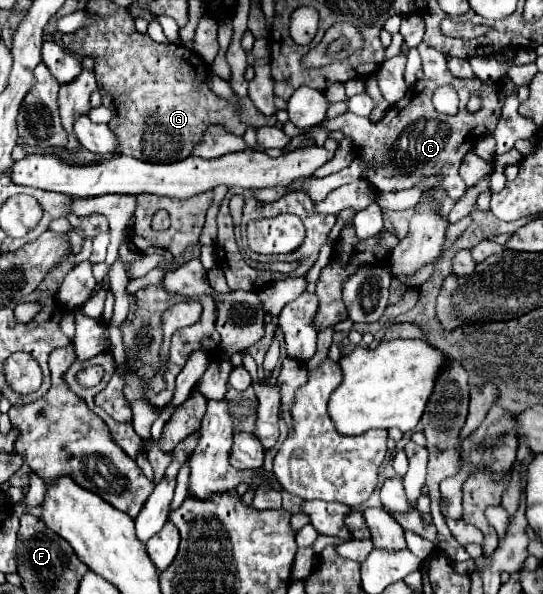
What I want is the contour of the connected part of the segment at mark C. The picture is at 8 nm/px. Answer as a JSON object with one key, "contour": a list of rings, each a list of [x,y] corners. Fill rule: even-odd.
{"contour":[[[421,42],[417,50],[423,60],[425,76],[419,82],[415,82],[407,90],[405,98],[401,98],[399,104],[393,104],[379,122],[371,122],[369,118],[361,118],[361,116],[355,116],[353,112],[345,112],[335,120],[323,122],[323,126],[327,126],[329,130],[341,130],[343,134],[351,136],[355,144],[361,146],[355,154],[373,164],[373,168],[367,170],[367,182],[373,184],[377,192],[397,192],[397,190],[415,186],[427,176],[441,174],[443,176],[441,188],[451,198],[457,200],[467,190],[465,182],[459,176],[459,164],[477,138],[481,138],[485,133],[494,132],[501,116],[507,90],[503,88],[501,82],[481,82],[479,78],[473,78],[473,80],[453,78],[451,72],[447,70],[447,58],[443,52],[431,48],[425,42]],[[445,84],[453,84],[455,90],[459,92],[461,104],[459,104],[457,116],[445,116],[433,108],[433,102],[431,102],[433,90]],[[471,92],[477,92],[483,102],[481,110],[475,114],[467,112],[465,108]]]}

